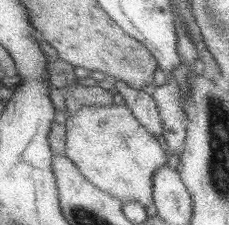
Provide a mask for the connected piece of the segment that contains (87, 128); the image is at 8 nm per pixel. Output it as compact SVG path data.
M119 104L82 106L75 114L67 117L65 128L65 156L76 164L76 167L86 179L97 185L98 189L117 197L122 203L128 200L136 200L145 208L152 203L152 176L158 167L167 164L170 157L166 153L166 148L161 138L150 133L134 117L132 110L128 106Z

